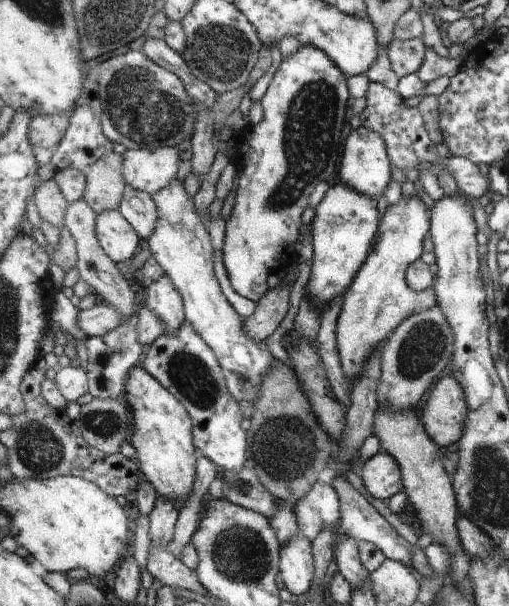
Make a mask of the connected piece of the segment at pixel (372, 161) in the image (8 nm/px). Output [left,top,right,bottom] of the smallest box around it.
[337,126,391,201]

